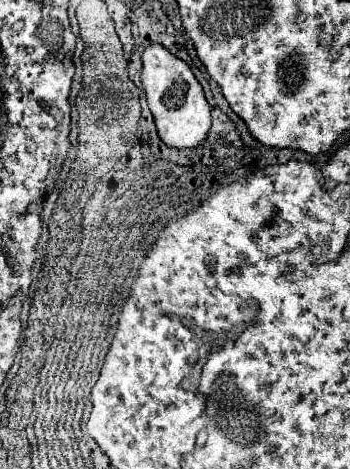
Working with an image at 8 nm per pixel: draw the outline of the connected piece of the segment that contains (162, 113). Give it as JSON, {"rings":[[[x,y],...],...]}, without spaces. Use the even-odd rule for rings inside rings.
{"rings":[[[149,45],[143,51],[143,85],[147,105],[153,113],[157,133],[167,147],[189,149],[205,141],[211,127],[211,107],[203,95],[203,87],[191,73],[189,65],[171,55],[163,45]]]}

